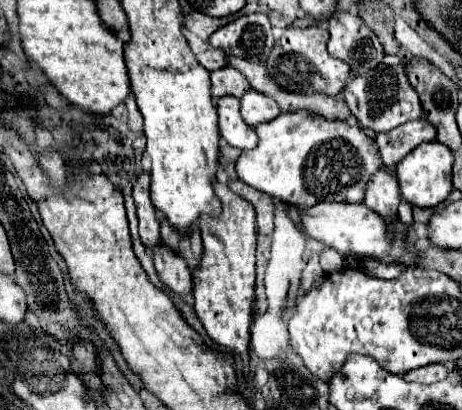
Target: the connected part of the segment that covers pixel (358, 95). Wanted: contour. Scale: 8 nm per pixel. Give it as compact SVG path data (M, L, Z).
M380 64L376 66L376 70L370 70L362 76L352 78L350 86L346 86L344 90L344 100L352 110L352 114L356 116L356 120L360 122L360 126L372 132L388 132L408 120L422 118L424 114L418 94L412 90L402 64L396 64L396 66Z

